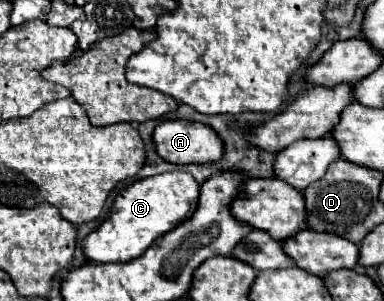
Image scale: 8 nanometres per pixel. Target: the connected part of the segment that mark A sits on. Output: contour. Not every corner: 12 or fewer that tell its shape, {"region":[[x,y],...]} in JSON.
{"region":[[166,119],[152,133],[168,163],[210,163],[224,151],[204,123]]}

